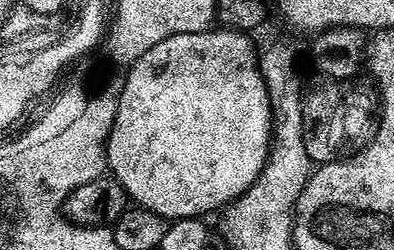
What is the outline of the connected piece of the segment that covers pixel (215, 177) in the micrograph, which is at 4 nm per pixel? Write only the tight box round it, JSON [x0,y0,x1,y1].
[107,29,272,221]

